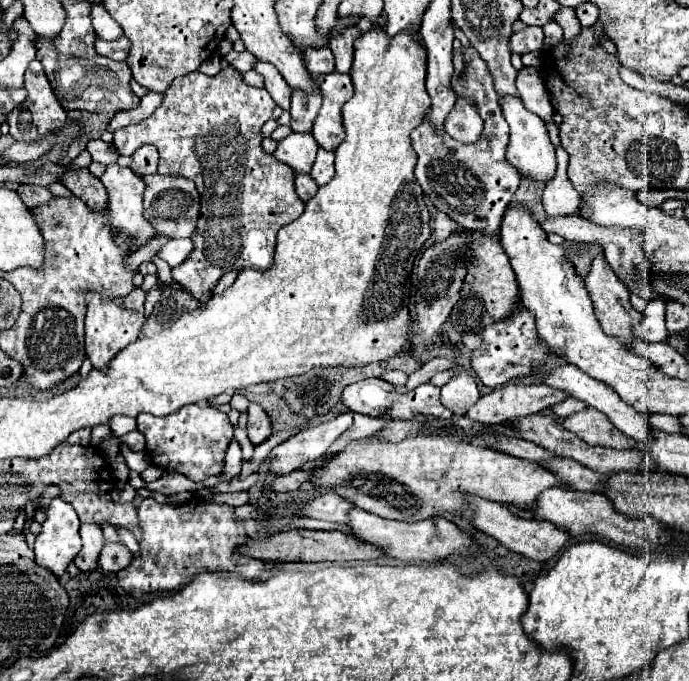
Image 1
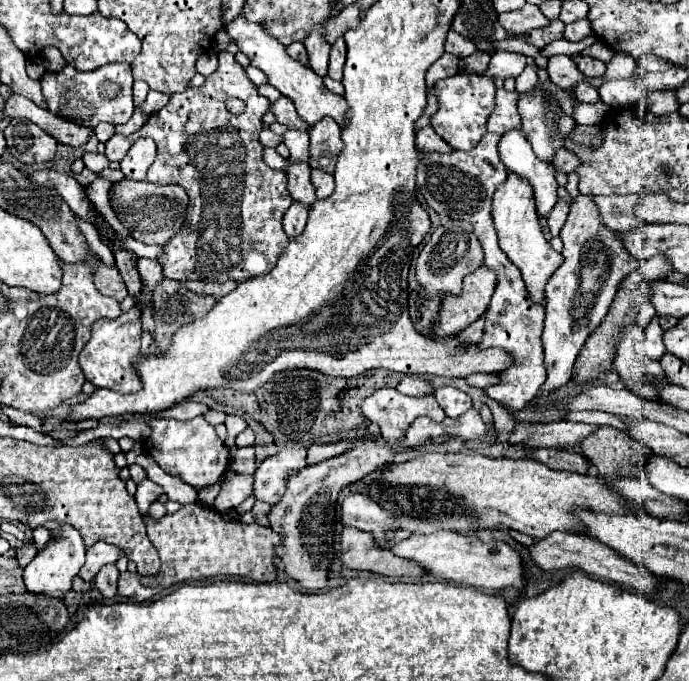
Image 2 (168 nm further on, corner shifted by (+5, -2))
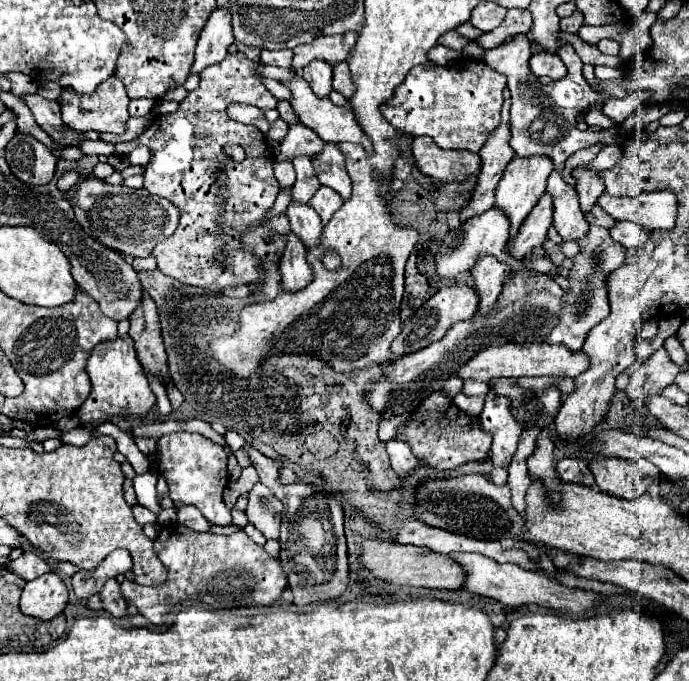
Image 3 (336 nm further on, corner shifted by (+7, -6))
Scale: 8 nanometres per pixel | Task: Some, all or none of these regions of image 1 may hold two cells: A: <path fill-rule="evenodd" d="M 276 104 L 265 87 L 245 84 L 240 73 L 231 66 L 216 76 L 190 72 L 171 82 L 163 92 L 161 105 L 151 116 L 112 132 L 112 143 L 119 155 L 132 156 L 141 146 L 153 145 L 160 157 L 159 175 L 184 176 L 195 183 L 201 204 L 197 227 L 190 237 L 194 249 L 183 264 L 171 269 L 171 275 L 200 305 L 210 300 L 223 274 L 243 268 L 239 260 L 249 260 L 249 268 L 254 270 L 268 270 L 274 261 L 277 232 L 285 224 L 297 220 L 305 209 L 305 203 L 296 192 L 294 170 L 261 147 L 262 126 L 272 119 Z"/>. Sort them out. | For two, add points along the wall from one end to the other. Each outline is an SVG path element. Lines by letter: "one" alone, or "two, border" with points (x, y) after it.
A: one

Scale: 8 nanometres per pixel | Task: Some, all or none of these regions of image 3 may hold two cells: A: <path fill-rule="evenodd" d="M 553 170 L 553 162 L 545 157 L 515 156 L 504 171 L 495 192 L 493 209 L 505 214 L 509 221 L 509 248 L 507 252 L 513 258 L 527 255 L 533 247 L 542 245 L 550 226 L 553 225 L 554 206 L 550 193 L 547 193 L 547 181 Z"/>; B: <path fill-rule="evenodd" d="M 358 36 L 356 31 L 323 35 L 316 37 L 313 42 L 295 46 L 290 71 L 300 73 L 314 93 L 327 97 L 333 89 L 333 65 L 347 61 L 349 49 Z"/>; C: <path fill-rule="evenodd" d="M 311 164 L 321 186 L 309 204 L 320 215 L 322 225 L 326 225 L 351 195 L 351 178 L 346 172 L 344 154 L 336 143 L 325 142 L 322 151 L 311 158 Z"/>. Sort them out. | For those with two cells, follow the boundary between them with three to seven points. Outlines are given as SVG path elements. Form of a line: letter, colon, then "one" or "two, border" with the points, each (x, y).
A: two, border (546, 193), (539, 198), (523, 219), (523, 223), (519, 227), (510, 246)
B: two, border (332, 65), (323, 59), (315, 58), (300, 72)
C: two, border (321, 185), (327, 185), (334, 189), (344, 199)

